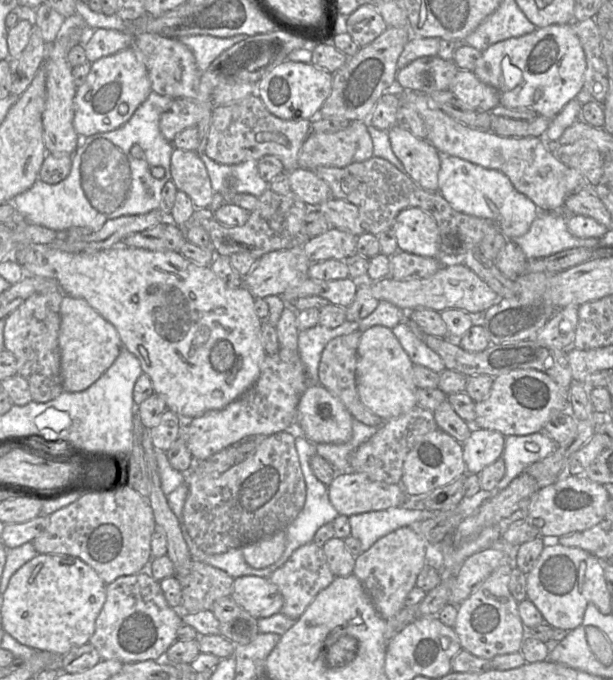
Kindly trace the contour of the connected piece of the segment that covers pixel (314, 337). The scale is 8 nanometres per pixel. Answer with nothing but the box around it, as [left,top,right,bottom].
[298,321,359,385]

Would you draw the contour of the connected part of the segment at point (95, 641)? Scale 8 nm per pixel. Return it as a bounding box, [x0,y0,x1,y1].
[89,563,181,664]

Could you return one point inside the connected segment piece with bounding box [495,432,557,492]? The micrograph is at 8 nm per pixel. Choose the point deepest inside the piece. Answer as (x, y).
(519, 452)

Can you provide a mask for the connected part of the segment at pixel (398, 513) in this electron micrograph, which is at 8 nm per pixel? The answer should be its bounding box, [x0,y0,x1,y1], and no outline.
[348,507,437,552]

